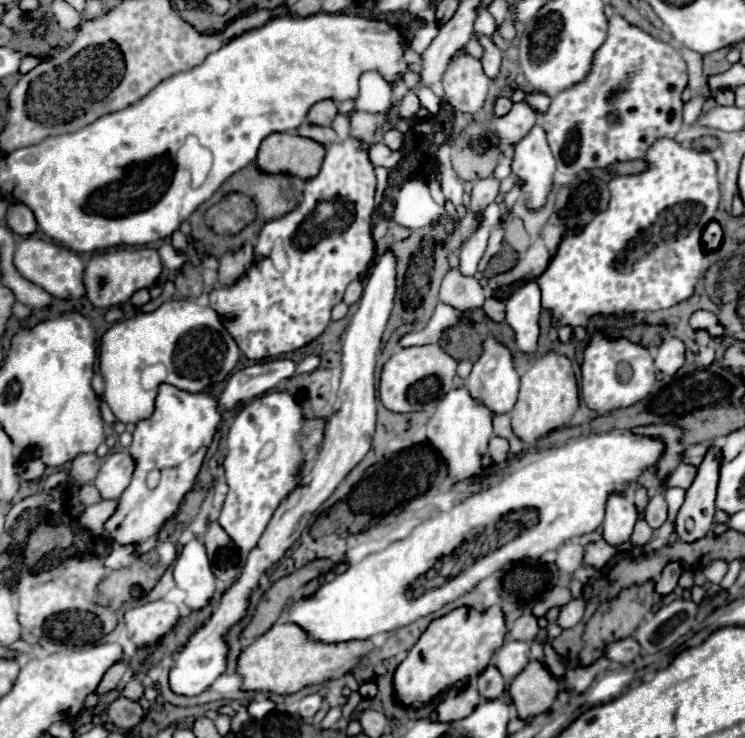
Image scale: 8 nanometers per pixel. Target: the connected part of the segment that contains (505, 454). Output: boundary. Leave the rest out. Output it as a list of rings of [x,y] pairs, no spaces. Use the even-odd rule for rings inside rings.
[[[493,436],[489,440],[489,454],[491,454],[495,464],[503,464],[509,458],[509,442],[507,442],[507,438]]]

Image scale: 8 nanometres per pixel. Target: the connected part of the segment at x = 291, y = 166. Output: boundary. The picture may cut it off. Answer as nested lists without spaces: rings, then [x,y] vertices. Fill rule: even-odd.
[[[291,132],[271,134],[261,142],[257,166],[263,172],[287,172],[299,178],[313,178],[319,174],[325,156],[325,146]]]

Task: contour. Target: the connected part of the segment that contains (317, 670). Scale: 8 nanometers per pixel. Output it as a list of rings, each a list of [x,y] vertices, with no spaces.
[[[275,622],[263,636],[255,638],[255,642],[251,642],[241,650],[237,660],[237,674],[243,680],[241,690],[295,694],[305,686],[319,684],[329,678],[341,678],[369,650],[371,644],[359,640],[343,642],[343,644],[313,642],[297,624]]]

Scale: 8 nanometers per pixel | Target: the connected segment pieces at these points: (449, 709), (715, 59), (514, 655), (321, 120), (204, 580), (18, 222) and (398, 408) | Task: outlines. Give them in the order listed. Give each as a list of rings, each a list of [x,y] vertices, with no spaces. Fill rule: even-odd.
[[[463,686],[457,688],[453,696],[443,698],[443,702],[437,704],[437,714],[439,720],[443,722],[451,722],[451,720],[459,720],[465,718],[473,712],[473,708],[481,702],[479,692],[473,686]]]
[[[723,50],[711,52],[703,56],[703,74],[713,76],[713,74],[723,74],[729,70],[729,64],[723,64]]]
[[[507,640],[499,652],[495,652],[491,664],[503,674],[503,678],[509,682],[513,680],[521,670],[523,666],[531,660],[531,654],[529,654],[529,644],[527,642],[521,642],[521,640]]]
[[[321,100],[311,106],[307,114],[307,122],[317,124],[317,126],[329,126],[337,114],[337,106],[333,100]]]
[[[199,538],[189,540],[175,560],[175,584],[185,590],[185,604],[191,610],[203,608],[215,594],[215,576],[207,560],[207,550]]]
[[[11,204],[9,206],[7,224],[19,236],[31,236],[37,230],[37,220],[25,204]]]
[[[439,344],[403,348],[401,352],[393,354],[381,370],[379,398],[383,406],[395,414],[427,410],[453,388],[455,368],[457,368],[457,360],[445,354]]]

